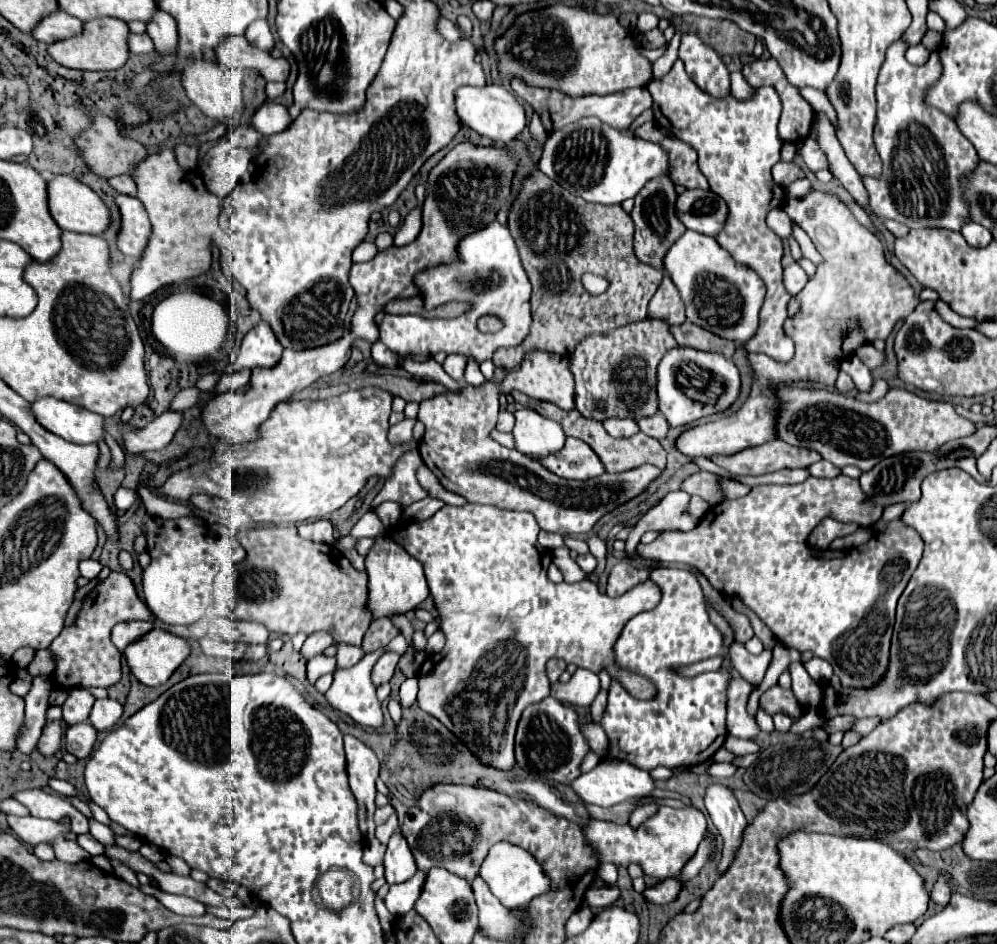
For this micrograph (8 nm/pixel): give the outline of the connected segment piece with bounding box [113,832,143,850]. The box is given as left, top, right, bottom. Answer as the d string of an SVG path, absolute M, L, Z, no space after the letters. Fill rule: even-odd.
M113 832L113 836L115 836L115 842L117 842L119 846L129 848L129 850L139 850L139 846L143 844L139 838L133 838L133 836L127 836L127 834L115 834L115 832Z

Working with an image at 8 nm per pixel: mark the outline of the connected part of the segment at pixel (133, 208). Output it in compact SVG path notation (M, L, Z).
M117 194L115 202L123 218L121 232L117 236L117 246L125 256L141 258L151 236L151 222L145 212L145 206L143 202L139 202L139 198L125 194Z

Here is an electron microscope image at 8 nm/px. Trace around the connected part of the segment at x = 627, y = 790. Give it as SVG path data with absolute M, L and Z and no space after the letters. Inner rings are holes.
M603 760L597 768L593 768L587 774L581 774L579 778L575 778L571 782L571 788L577 792L577 796L581 796L581 800L589 802L589 804L597 804L597 806L615 806L619 802L631 800L631 798L641 798L641 796L649 796L655 790L655 780L651 778L649 772L645 770L637 770L635 766L627 764L627 762L619 762L619 760Z

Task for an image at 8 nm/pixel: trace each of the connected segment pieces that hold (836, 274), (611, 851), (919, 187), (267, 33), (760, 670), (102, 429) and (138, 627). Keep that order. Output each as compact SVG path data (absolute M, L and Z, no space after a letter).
M813 190L811 194L799 198L799 200L787 200L785 202L785 212L793 222L797 222L813 240L817 246L817 252L823 256L823 264L817 266L815 276L809 278L805 288L795 296L801 302L801 308L795 316L789 316L783 324L785 334L795 342L795 356L789 362L777 362L771 360L765 354L749 354L751 368L755 372L755 382L751 388L749 400L741 406L741 410L733 416L713 420L707 424L699 424L687 432L683 432L677 440L677 448L687 454L687 456L713 456L713 454L735 454L739 450L745 450L749 446L759 446L765 442L771 442L777 438L777 422L779 422L779 412L783 400L779 400L779 390L789 386L791 382L821 382L825 388L833 388L835 380L839 376L839 364L853 356L857 348L865 344L873 344L873 340L881 338L885 340L895 324L903 320L913 308L921 302L921 298L915 294L913 286L897 276L895 268L885 260L883 254L883 244L875 234L871 234L865 226L861 226L853 212L847 208L847 204L833 192L821 192Z
M687 804L685 808L661 806L655 816L645 820L635 830L627 824L621 826L615 822L603 822L595 818L589 818L581 828L585 842L597 852L599 864L611 862L617 866L629 866L631 862L635 862L643 868L647 876L665 880L665 878L675 878L681 872L683 864L697 852L697 846L707 830L707 820L697 806Z
M903 38L895 40L885 56L885 62L879 70L877 78L877 124L875 124L875 146L883 160L883 174L879 180L861 178L869 196L869 208L879 220L897 220L911 228L951 228L961 230L961 222L967 220L967 206L963 204L963 192L959 192L959 178L969 174L979 156L973 144L959 132L957 124L943 116L943 112L935 112L935 108L927 108L923 104L923 94L929 84L937 80L937 76L911 76L911 64L905 60L909 44Z
M257 20L255 24L251 24L251 28L247 28L247 32L245 32L245 38L251 46L257 46L265 52L271 52L271 48L275 46L273 34L267 26L267 20Z
M741 642L731 644L731 662L733 662L735 670L745 680L749 680L753 686L759 686L763 682L771 660L773 660L773 650L769 650L769 648L757 656L753 656L751 652L747 652L747 648Z
M55 398L35 400L31 408L43 428L73 444L99 444L101 440L105 442L107 426L101 414Z
M133 620L133 622L121 622L113 628L111 640L123 652L133 640L139 640L143 634L147 634L153 628L153 622L143 622L143 620Z

